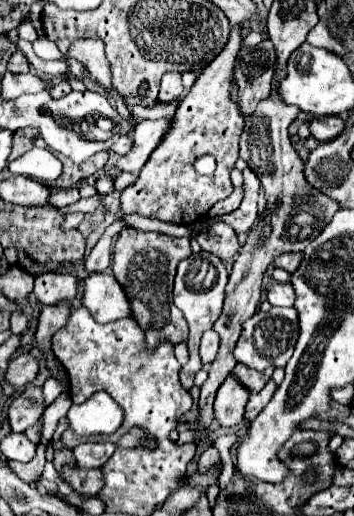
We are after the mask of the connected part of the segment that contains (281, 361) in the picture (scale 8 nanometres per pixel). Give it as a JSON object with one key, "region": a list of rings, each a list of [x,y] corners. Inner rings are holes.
{"region":[[[272,308],[270,312],[256,312],[252,318],[248,318],[242,324],[242,334],[234,348],[236,362],[252,368],[252,370],[264,370],[270,364],[284,368],[290,360],[290,354],[294,350],[294,342],[298,340],[298,314],[294,308]]]}

